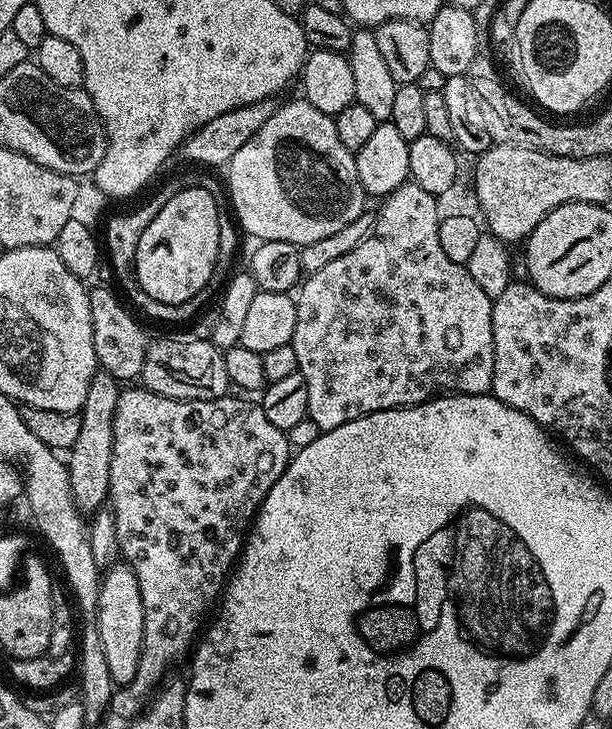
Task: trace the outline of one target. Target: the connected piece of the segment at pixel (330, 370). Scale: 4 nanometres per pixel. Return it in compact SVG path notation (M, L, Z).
M414 183L403 184L397 192L391 192L389 196L383 197L380 208L380 213L377 211L374 216L374 231L362 242L358 242L358 246L354 246L354 250L350 250L350 254L342 254L342 258L337 258L335 262L330 262L322 270L311 273L299 285L298 291L295 293L294 299L296 301L296 321L294 322L294 338L292 345L294 346L294 354L298 354L298 366L302 378L306 378L306 394L308 395L308 419L318 422L321 430L329 432L338 426L342 426L346 422L354 422L363 416L369 416L375 412L382 410L390 410L391 408L411 408L413 404L422 404L425 400L431 400L438 396L445 394L459 394L462 396L482 396L491 393L492 379L494 378L494 334L492 333L492 301L493 297L486 294L486 290L482 290L482 286L478 286L478 282L474 282L474 278L470 278L467 267L452 262L449 255L442 250L442 245L438 240L438 228L440 224L440 217L436 207L436 197L431 196L426 190L422 190L422 186Z

